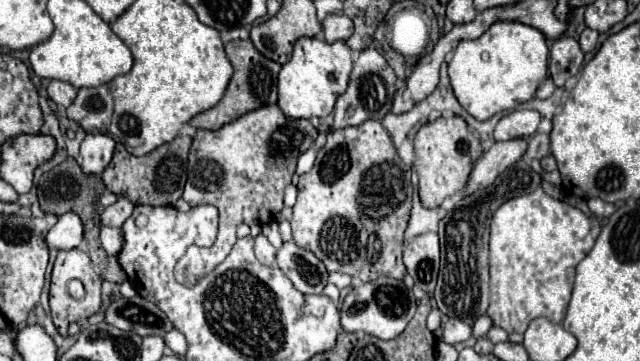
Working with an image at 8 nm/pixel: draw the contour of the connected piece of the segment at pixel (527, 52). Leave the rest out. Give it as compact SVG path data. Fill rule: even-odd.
M496 22L480 38L462 40L456 46L452 60L448 62L448 76L450 76L450 84L460 106L468 110L468 114L472 114L476 120L488 120L498 112L514 110L518 104L534 98L538 86L548 78L546 38L540 30L520 24L520 22Z

